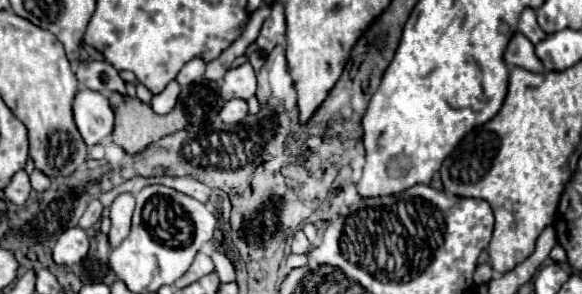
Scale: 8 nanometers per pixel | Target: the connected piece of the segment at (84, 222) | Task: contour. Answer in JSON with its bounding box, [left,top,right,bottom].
[79,203,103,229]

